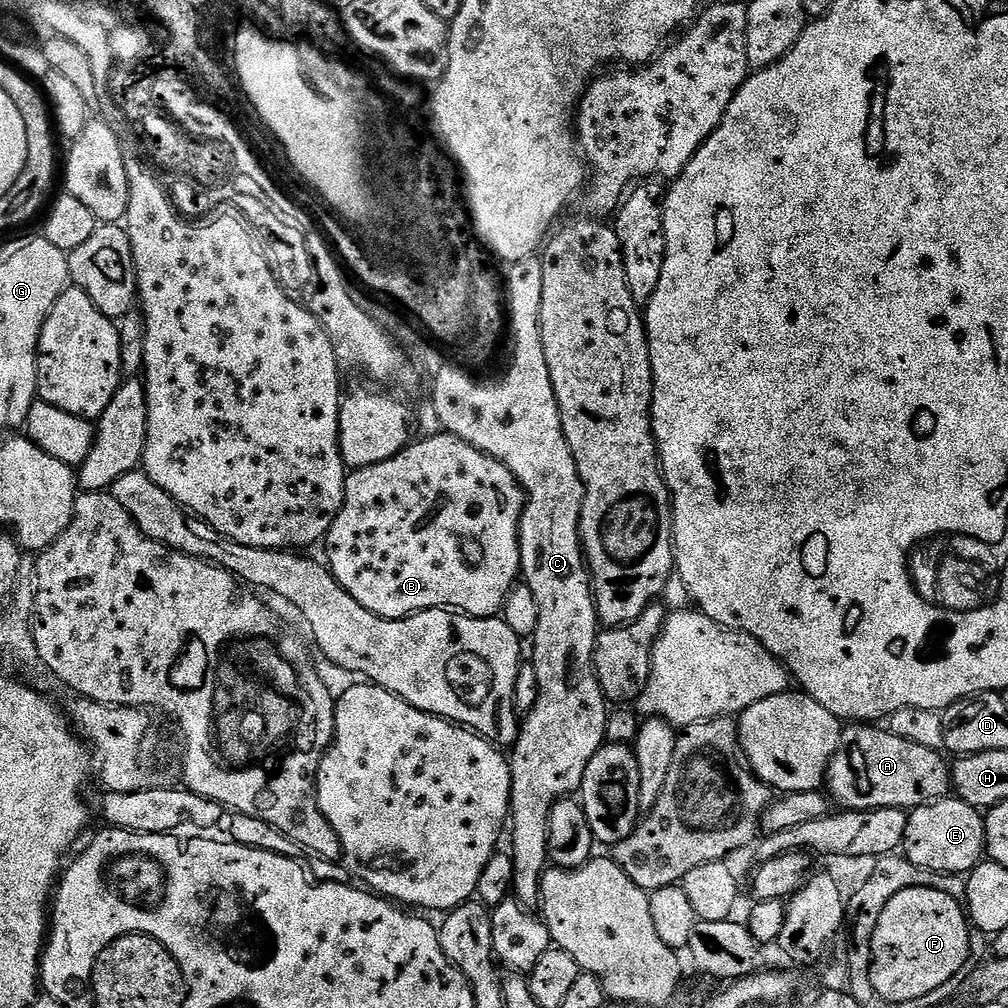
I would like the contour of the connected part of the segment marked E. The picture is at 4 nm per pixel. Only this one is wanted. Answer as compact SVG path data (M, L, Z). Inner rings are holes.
M959 798L934 800L907 813L903 855L920 868L959 876L967 874L981 863L985 855L984 816L981 809Z

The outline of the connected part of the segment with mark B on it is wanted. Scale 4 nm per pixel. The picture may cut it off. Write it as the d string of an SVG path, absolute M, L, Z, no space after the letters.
M439 435L428 436L420 441L417 439L398 454L394 454L394 458L349 471L345 475L342 510L336 515L328 535L324 537L322 549L328 555L326 567L332 577L343 586L346 594L350 594L350 598L354 598L354 602L358 602L358 606L370 610L375 616L403 618L414 616L417 612L428 612L432 608L455 610L465 616L494 616L503 609L510 590L516 587L521 575L520 516L524 512L526 499L524 489L516 483L514 474L502 462L462 442L462 438Z

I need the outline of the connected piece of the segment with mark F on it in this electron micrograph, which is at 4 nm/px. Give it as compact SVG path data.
M932 888L902 890L886 902L886 908L882 910L873 932L872 964L867 983L872 984L873 990L888 1004L903 1006L906 1002L923 998L966 968L970 960L972 932L965 905L959 899Z

